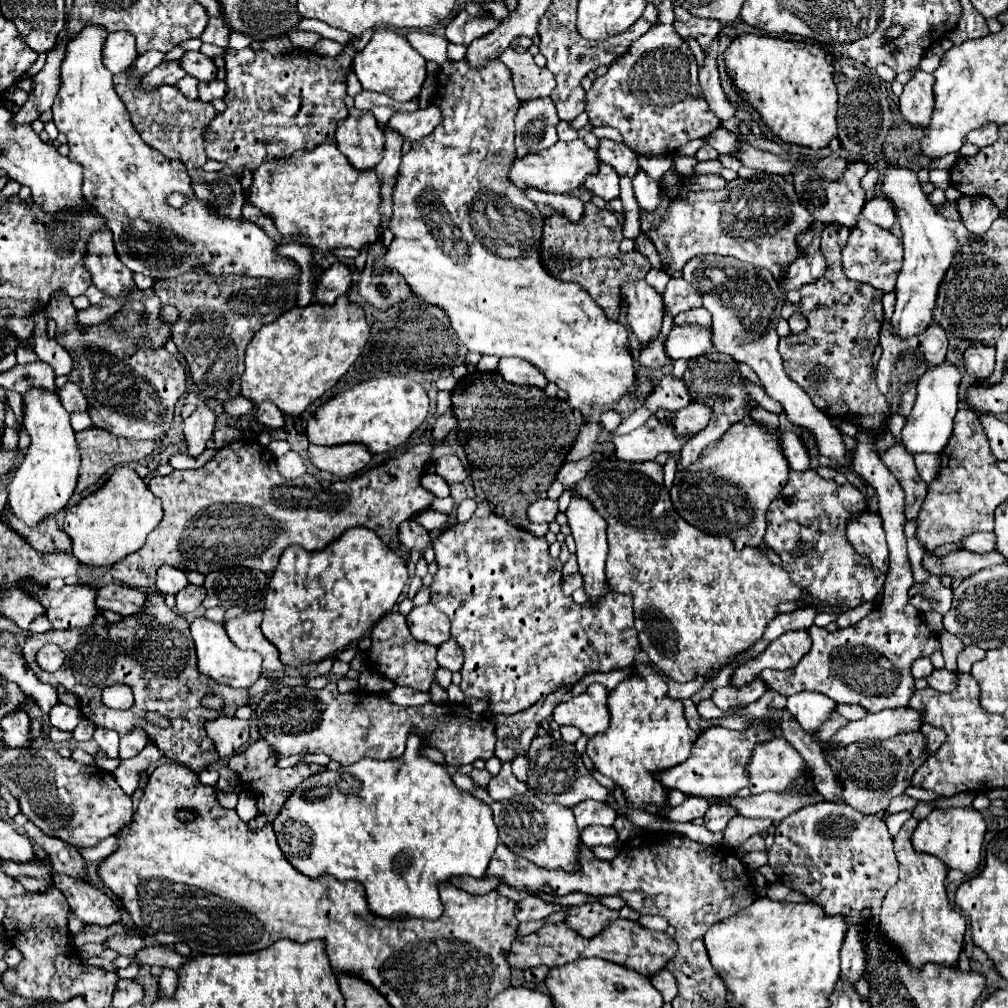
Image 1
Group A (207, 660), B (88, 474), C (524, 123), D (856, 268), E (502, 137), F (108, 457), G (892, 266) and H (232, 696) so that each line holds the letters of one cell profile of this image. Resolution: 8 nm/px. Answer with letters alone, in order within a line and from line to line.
A
B F
C
D G
E
H

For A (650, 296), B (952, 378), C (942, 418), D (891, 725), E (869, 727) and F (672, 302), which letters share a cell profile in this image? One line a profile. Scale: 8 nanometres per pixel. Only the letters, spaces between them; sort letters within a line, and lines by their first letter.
A
B C
D E
F

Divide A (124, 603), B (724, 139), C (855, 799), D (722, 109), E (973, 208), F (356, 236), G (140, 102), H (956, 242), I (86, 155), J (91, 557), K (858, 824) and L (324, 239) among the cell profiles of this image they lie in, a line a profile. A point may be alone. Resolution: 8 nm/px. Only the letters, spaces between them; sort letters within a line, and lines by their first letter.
A
B
C
D
E
F L
G
H
I
J
K

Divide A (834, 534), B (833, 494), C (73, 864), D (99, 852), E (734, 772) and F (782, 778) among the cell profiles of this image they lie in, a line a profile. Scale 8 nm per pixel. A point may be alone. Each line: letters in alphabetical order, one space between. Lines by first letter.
A B
C
D
E
F

